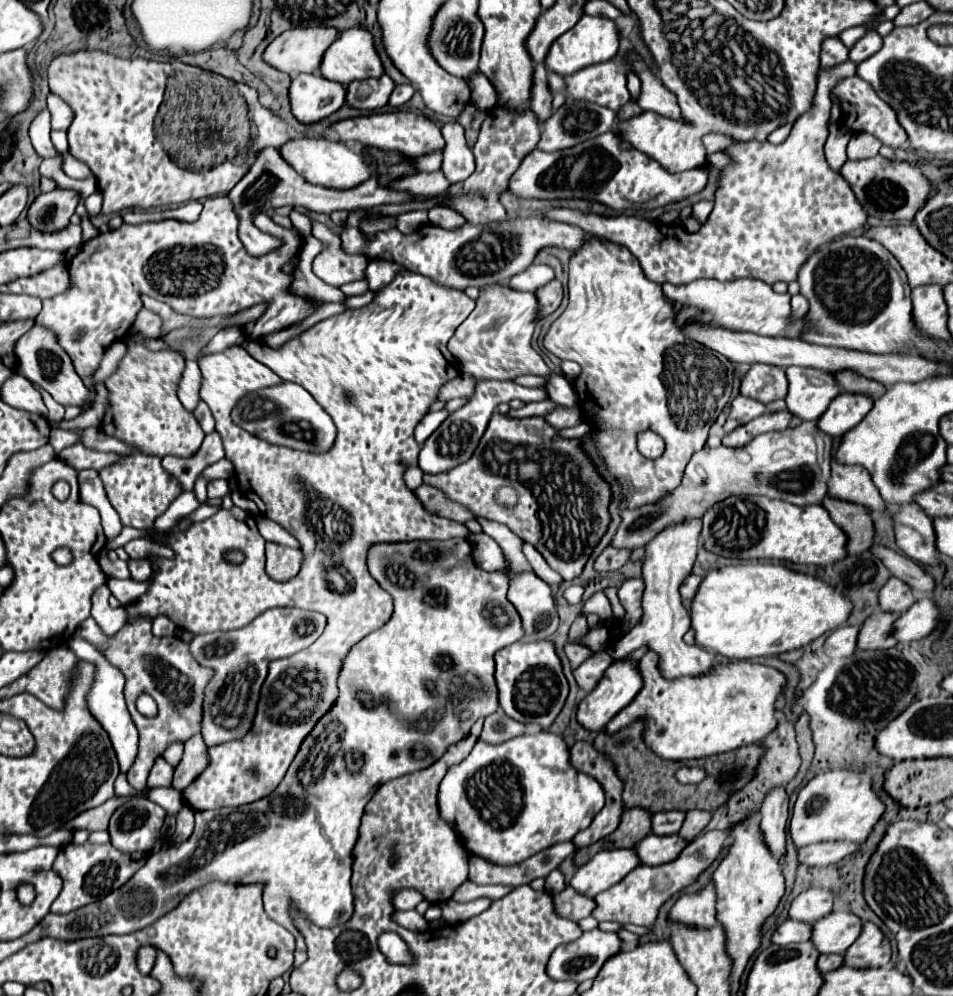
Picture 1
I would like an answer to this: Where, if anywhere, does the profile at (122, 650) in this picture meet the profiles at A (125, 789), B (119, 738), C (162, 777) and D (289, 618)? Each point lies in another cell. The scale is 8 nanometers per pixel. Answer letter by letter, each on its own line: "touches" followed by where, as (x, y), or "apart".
A: touches (131, 785)
B: touches (122, 692)
C: touches (150, 769)
D: touches (205, 684)

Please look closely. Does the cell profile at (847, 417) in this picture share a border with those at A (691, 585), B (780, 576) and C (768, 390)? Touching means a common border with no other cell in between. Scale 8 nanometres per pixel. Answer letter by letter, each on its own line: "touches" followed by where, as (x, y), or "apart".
A: apart
B: apart
C: apart

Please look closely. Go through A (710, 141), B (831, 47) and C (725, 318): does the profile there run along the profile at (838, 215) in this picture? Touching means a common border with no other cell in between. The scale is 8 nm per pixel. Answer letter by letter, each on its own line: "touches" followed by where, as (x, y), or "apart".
A: touches (730, 146)
B: touches (835, 64)
C: touches (717, 279)

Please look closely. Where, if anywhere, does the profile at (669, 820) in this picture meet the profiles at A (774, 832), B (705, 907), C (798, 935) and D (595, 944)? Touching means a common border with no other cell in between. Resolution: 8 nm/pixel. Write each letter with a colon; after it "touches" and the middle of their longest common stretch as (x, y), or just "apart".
A: apart
B: apart
C: apart
D: apart

